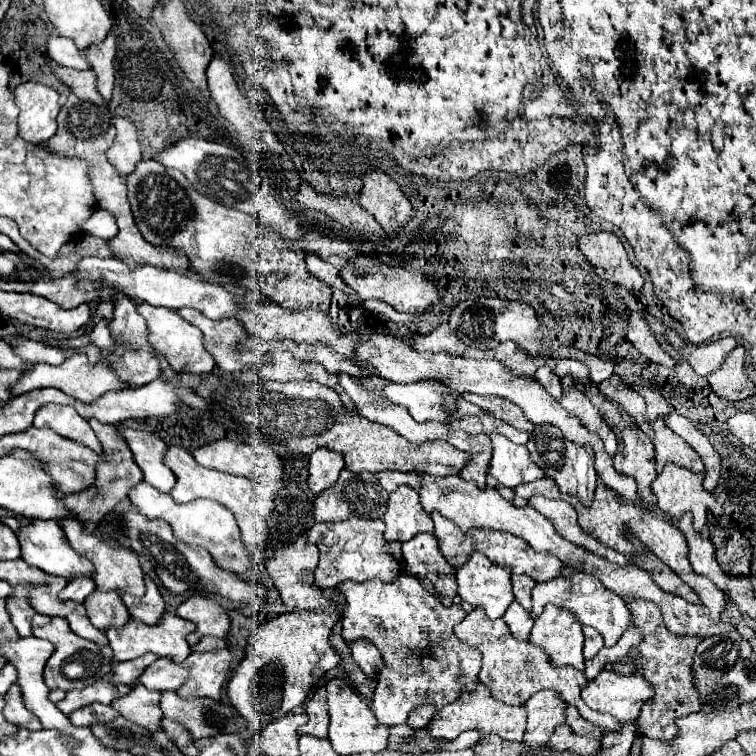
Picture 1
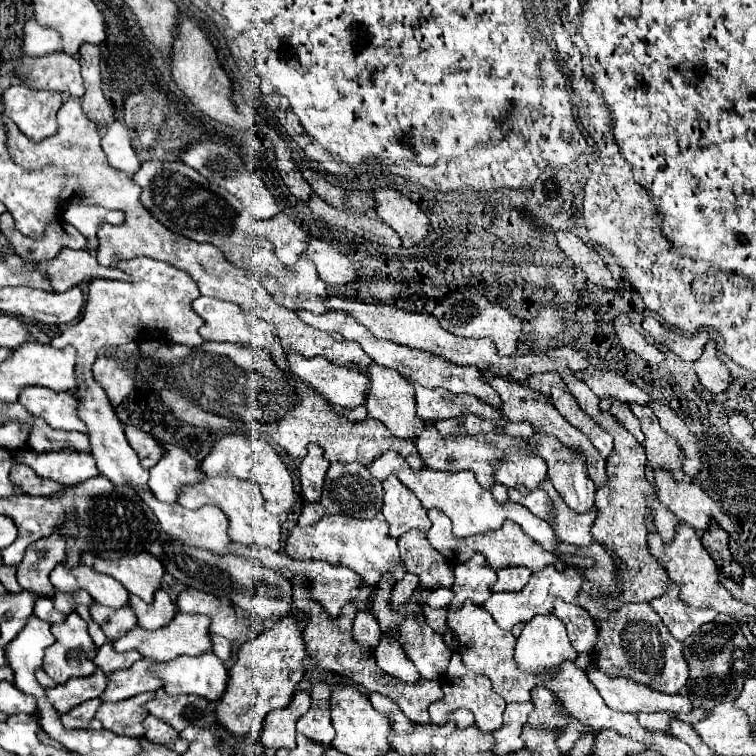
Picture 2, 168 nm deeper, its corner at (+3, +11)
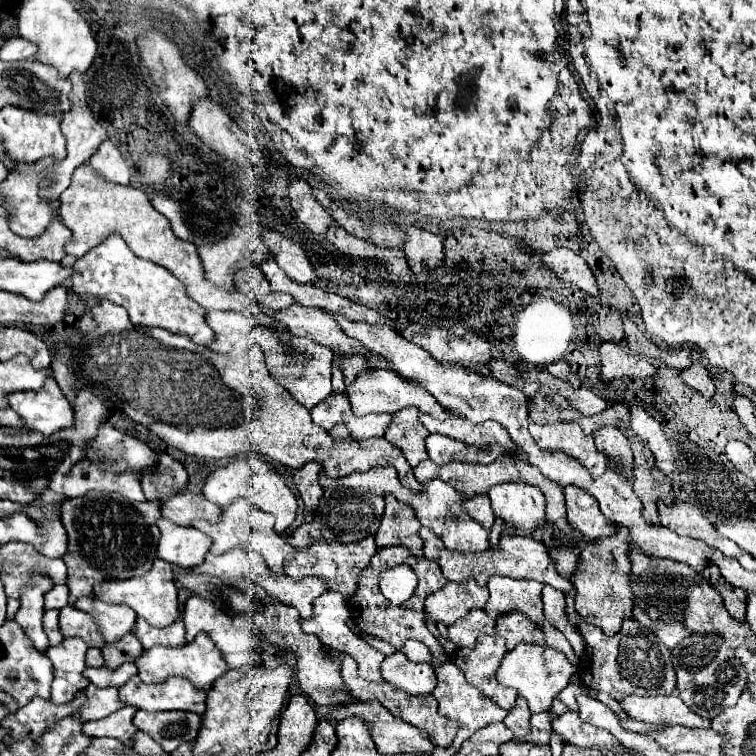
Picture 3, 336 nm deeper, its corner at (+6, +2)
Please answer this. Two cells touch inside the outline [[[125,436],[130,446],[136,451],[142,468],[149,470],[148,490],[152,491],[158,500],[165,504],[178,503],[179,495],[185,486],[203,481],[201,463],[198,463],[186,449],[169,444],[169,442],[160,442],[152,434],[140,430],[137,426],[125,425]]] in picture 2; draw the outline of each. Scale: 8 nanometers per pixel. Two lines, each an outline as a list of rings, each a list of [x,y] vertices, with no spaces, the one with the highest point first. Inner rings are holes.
[[[125,425],[125,436],[128,443],[136,451],[140,465],[145,470],[151,470],[163,456],[163,447],[160,441],[137,426]]]
[[[161,441],[162,458],[149,470],[148,490],[165,504],[178,503],[185,486],[203,481],[200,465],[186,449]]]

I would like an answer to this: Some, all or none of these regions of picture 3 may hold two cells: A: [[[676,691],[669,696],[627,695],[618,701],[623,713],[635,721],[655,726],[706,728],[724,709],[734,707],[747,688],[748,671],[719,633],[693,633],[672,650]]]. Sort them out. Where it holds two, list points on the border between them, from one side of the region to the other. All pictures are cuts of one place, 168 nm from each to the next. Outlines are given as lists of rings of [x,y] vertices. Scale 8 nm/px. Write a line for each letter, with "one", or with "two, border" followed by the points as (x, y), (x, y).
A: two, border (676, 690), (678, 697), (693, 712), (710, 720)

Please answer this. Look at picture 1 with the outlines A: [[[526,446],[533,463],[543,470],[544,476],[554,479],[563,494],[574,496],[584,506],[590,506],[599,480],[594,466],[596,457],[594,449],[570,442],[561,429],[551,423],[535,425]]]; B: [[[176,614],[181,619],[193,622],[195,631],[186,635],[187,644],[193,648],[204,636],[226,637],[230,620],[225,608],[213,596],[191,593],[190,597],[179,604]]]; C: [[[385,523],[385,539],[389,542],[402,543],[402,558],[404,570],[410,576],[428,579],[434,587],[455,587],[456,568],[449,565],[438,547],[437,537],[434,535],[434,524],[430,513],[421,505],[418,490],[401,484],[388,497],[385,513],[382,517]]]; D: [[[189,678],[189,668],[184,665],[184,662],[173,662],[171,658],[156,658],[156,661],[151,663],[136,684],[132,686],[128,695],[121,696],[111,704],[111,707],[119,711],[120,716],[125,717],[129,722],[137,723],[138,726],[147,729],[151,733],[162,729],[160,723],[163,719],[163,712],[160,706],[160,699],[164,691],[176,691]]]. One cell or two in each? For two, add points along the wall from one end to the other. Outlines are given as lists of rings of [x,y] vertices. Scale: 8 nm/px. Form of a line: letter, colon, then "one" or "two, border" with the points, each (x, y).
A: one
B: one
C: two, border (433, 534), (430, 532), (419, 532), (402, 543)
D: two, border (136, 684), (140, 683), (149, 689), (161, 692)

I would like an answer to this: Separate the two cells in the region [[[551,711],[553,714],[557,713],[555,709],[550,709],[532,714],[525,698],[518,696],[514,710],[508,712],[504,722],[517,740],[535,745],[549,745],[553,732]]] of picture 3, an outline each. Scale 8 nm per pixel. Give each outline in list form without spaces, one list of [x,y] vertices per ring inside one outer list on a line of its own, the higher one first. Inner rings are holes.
[[[518,696],[514,710],[509,711],[504,720],[505,725],[511,729],[514,738],[517,738],[517,740],[521,740],[528,736],[530,732],[531,714],[525,698]]]
[[[550,709],[545,712],[531,714],[530,717],[530,732],[526,738],[520,741],[526,743],[534,743],[535,745],[549,745],[552,729],[552,714],[551,711],[557,713],[555,709]]]

